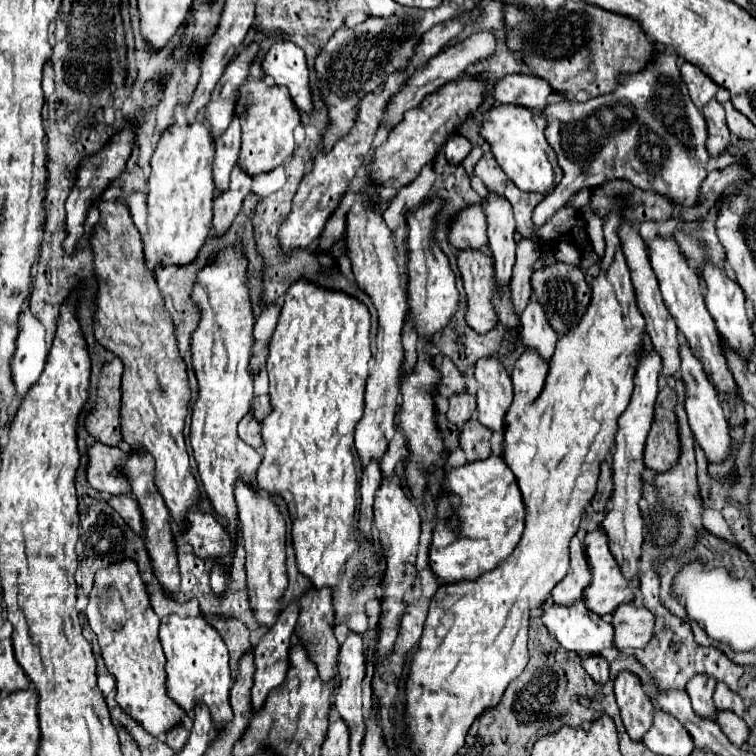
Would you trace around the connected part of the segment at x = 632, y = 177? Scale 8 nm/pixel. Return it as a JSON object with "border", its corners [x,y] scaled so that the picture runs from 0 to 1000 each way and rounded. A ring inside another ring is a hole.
{"border":[[[868,61],[868,79],[841,101],[825,101],[815,122],[804,122],[772,138],[738,135],[720,143],[725,190],[738,206],[746,235],[706,275],[706,294],[717,299],[738,275],[770,249],[786,249],[799,238],[831,238],[849,251],[868,251],[886,259],[892,270],[915,272],[923,265],[926,243],[934,235],[934,159],[915,138],[899,101],[894,69]]]}

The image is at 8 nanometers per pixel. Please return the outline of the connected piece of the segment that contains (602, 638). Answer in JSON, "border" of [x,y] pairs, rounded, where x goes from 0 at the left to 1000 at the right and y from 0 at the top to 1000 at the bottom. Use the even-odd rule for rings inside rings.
{"border":[[[770,794],[754,802],[717,799],[717,823],[725,831],[728,841],[733,841],[749,860],[765,862],[765,865],[794,865],[796,857],[810,857],[810,825],[799,823],[791,812],[780,810]]]}

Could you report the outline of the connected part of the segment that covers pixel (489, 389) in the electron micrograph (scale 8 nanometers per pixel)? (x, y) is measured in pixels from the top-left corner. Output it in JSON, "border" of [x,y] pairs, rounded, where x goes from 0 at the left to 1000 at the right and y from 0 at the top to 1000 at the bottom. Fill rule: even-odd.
{"border":[[[653,471],[632,476],[627,500],[632,505],[632,556],[651,571],[664,571],[669,542],[677,534],[677,505],[667,481]]]}

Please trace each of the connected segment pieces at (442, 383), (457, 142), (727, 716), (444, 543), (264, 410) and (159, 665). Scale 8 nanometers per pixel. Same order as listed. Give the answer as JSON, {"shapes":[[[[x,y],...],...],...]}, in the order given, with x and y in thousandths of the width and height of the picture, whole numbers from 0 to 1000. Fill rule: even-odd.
{"shapes":[[[[579,468],[571,481],[574,481],[574,487],[582,492],[582,503],[577,505],[577,519],[579,519],[582,524],[595,526],[595,524],[601,524],[601,521],[606,521],[606,519],[611,519],[611,516],[616,513],[611,495],[608,495],[606,487],[598,481],[598,476],[593,476],[593,471]]],[[[598,177],[593,185],[590,185],[590,190],[587,190],[587,206],[590,206],[590,212],[595,214],[595,217],[608,217],[616,206],[619,206],[619,201],[624,198],[624,190],[619,188],[619,185],[614,185],[614,180],[606,180],[606,177]]],[[[947,942],[947,952],[944,952],[952,966],[960,971],[960,976],[974,984],[976,989],[984,987],[984,981],[989,979],[989,971],[992,971],[992,960],[979,950],[979,947],[971,947],[968,942]]],[[[648,603],[608,619],[595,619],[577,661],[577,696],[566,728],[569,754],[585,770],[630,767],[640,757],[653,754],[688,717],[688,706],[693,701],[693,680],[696,672],[683,632],[661,603]],[[595,653],[608,659],[608,667],[601,672],[593,661]],[[598,680],[608,690],[606,701],[598,701],[590,690]]],[[[354,521],[339,524],[333,529],[333,548],[336,548],[336,553],[339,556],[347,556],[354,545],[357,545],[357,526],[354,526]]],[[[161,741],[138,754],[130,754],[114,804],[114,817],[130,841],[140,884],[153,897],[156,934],[196,971],[209,976],[222,968],[217,976],[220,984],[230,989],[230,995],[238,995],[249,979],[249,966],[243,960],[235,963],[243,950],[243,939],[220,918],[217,862],[209,849],[212,817],[198,804],[193,772],[183,759],[180,743]]]]}

